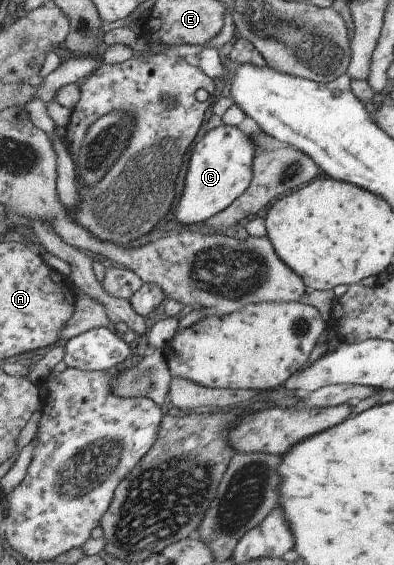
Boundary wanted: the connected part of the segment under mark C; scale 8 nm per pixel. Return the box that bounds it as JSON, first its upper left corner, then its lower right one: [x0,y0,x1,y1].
[173,124,257,225]

